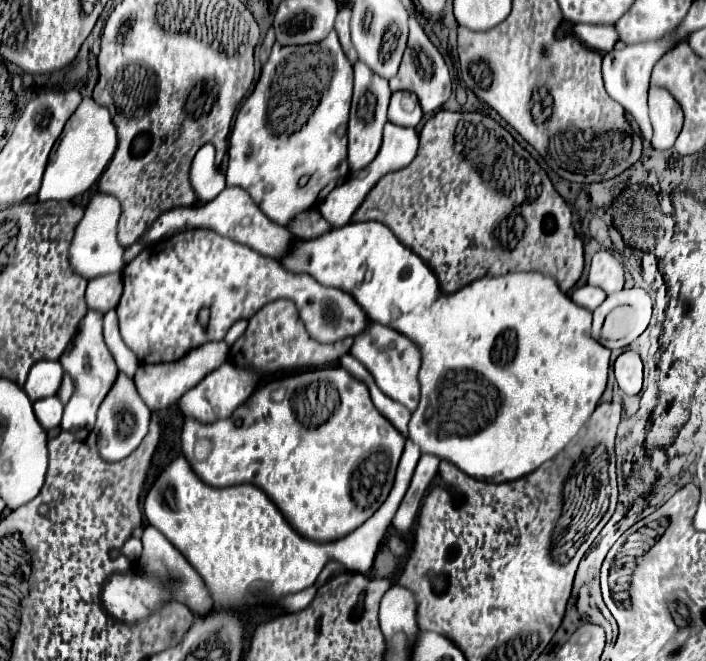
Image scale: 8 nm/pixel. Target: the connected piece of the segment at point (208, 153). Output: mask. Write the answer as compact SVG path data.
M205 144L191 166L191 184L201 202L213 200L225 188L225 176L219 168L215 168L215 148L213 144Z

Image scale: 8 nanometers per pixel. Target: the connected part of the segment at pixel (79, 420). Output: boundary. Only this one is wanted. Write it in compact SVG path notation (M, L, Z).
M91 310L87 312L83 322L79 324L79 332L77 332L71 348L67 350L67 354L61 356L59 362L63 364L65 372L75 380L75 392L73 392L69 404L65 406L61 428L63 430L79 430L79 428L93 430L97 408L105 400L107 392L111 390L111 386L119 374L115 360L103 342L103 316L99 312L91 312Z

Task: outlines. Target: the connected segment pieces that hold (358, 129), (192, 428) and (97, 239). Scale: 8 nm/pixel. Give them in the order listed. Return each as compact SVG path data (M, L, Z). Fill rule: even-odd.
M357 62L353 66L355 72L355 88L353 88L353 102L351 102L351 116L349 116L349 150L347 150L347 162L351 170L365 168L379 152L381 136L383 136L383 124L387 122L387 106L391 98L391 90L385 78L371 72L363 62Z
M335 366L265 382L243 406L239 406L239 418L217 420L211 424L201 424L195 418L183 418L181 446L191 468L205 484L217 488L243 482L255 484L273 500L301 536L317 542L333 542L359 528L385 502L393 486L405 438L373 406L367 386L353 378L347 370ZM279 386L287 390L285 402L271 402L269 394ZM199 438L207 438L213 444L211 454L203 462L193 456L193 448Z
M97 192L87 210L83 220L79 222L77 230L75 230L75 238L71 244L71 266L75 266L75 270L83 276L83 278L95 278L101 274L109 274L109 272L121 272L123 268L123 252L125 248L117 242L117 220L119 220L119 202L113 200L113 196L101 194Z

